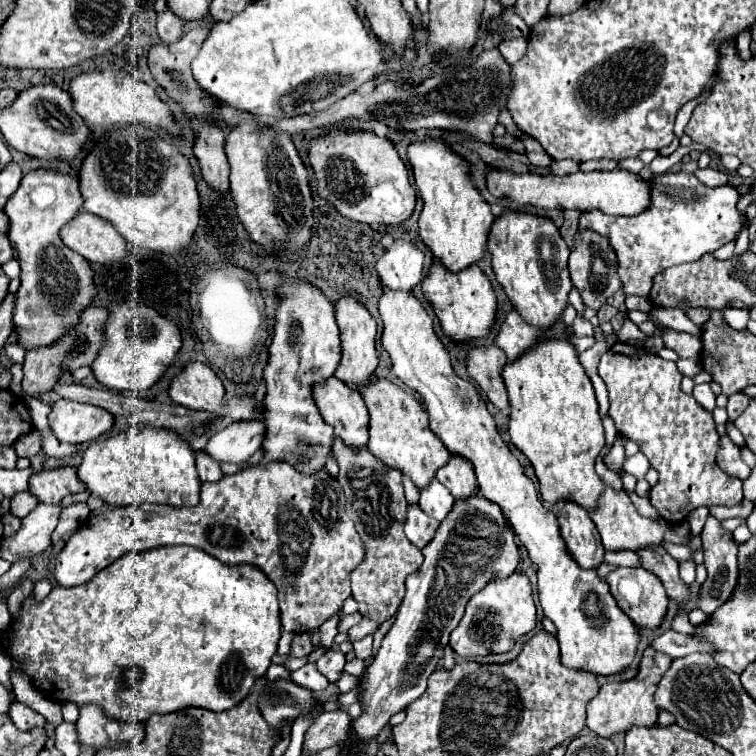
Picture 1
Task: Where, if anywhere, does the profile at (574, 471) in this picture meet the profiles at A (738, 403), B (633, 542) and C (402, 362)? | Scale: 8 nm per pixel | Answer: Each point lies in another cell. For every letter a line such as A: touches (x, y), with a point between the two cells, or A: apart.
A: apart
B: touches (599, 499)
C: touches (539, 493)

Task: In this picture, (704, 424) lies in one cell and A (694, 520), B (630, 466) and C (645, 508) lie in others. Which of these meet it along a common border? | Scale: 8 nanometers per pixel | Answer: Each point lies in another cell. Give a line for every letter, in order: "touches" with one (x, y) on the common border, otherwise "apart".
A: touches (696, 508)
B: touches (646, 457)
C: touches (653, 507)

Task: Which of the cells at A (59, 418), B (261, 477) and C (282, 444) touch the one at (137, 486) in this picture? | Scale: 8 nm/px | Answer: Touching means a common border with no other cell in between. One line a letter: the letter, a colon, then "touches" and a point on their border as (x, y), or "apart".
A: touches (96, 439)
B: touches (162, 504)
C: apart

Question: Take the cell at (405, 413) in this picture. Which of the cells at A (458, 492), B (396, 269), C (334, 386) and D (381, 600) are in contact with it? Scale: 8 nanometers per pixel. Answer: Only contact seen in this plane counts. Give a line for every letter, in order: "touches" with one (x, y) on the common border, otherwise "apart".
A: touches (442, 466)
B: apart
C: touches (368, 416)
D: touches (382, 463)

